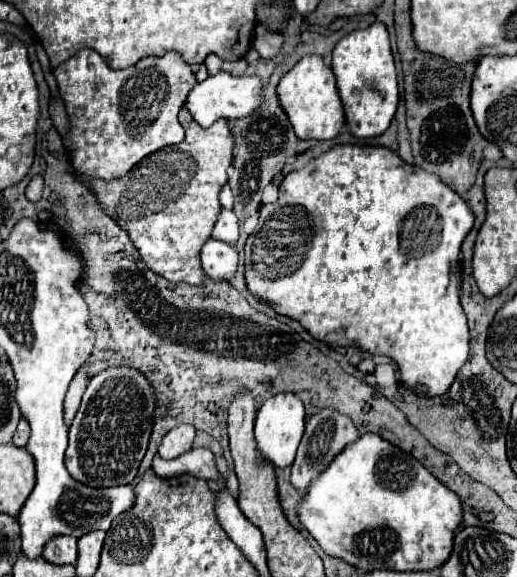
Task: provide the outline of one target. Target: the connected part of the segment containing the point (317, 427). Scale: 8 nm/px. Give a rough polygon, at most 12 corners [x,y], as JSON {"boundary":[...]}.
{"boundary":[[336,408],[306,422],[292,464],[292,484],[304,492],[318,470],[358,434]]}

